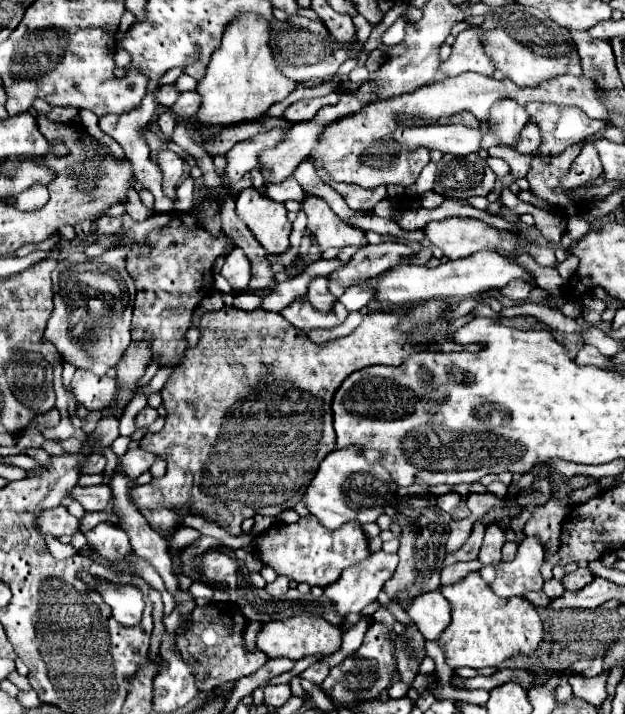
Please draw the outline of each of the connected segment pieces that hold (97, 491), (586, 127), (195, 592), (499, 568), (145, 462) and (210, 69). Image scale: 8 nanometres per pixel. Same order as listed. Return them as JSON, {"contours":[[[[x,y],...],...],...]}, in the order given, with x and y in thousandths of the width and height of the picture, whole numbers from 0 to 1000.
{"contours":[[[[146,679],[146,682],[117,682],[114,696],[123,699],[136,716],[168,716],[178,699],[178,685],[171,679]]],[[[846,144],[840,153],[866,181],[866,217],[894,217],[904,206],[926,200],[971,178],[971,172],[942,167],[920,150]]],[[[310,814],[302,824],[302,829],[309,833],[312,839],[315,838],[331,838],[339,840],[342,832],[342,824],[325,815]]],[[[840,752],[840,758],[830,761],[830,772],[821,786],[792,791],[795,808],[786,817],[789,831],[814,839],[814,836],[837,836],[846,828],[866,828],[869,783],[872,772],[859,758],[859,752]]],[[[206,629],[197,640],[194,640],[194,648],[190,648],[190,657],[210,671],[216,674],[226,662],[232,662],[248,646],[248,637],[245,634],[235,634],[229,629]]],[[[382,21],[357,46],[354,66],[341,74],[331,91],[331,105],[315,116],[315,130],[322,133],[322,150],[312,161],[318,178],[366,178],[389,169],[408,169],[427,158],[427,153],[453,141],[472,116],[453,108],[440,91],[430,52],[434,35],[414,21]]]]}

